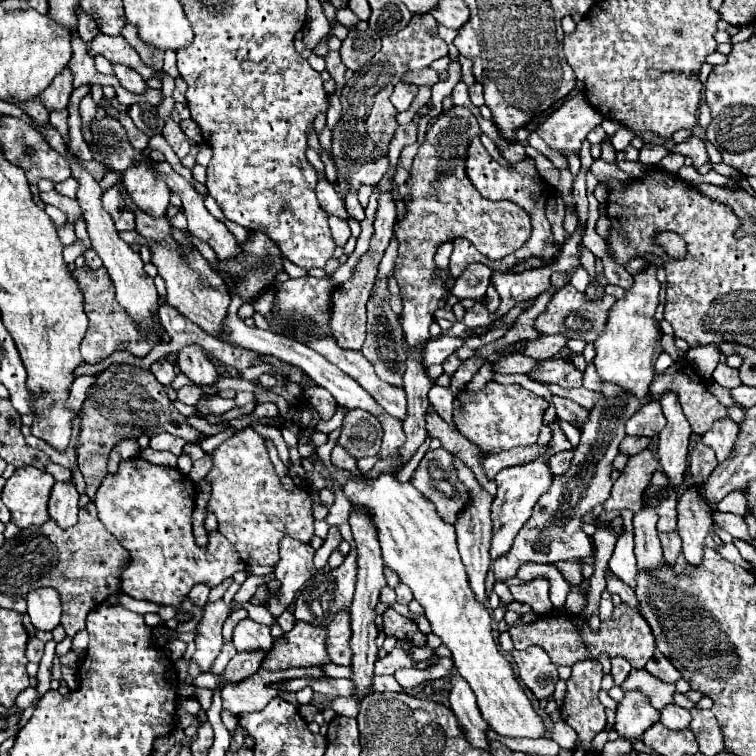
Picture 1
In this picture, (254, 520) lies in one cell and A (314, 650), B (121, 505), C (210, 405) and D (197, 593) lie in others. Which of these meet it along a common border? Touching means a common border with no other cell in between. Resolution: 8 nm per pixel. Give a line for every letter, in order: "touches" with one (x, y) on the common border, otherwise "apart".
A: apart
B: touches (234, 547)
C: apart
D: apart

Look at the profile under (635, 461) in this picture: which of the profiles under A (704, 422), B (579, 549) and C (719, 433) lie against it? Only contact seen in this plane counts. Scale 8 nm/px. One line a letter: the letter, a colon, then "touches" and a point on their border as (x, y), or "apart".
A: apart
B: touches (609, 493)
C: apart

